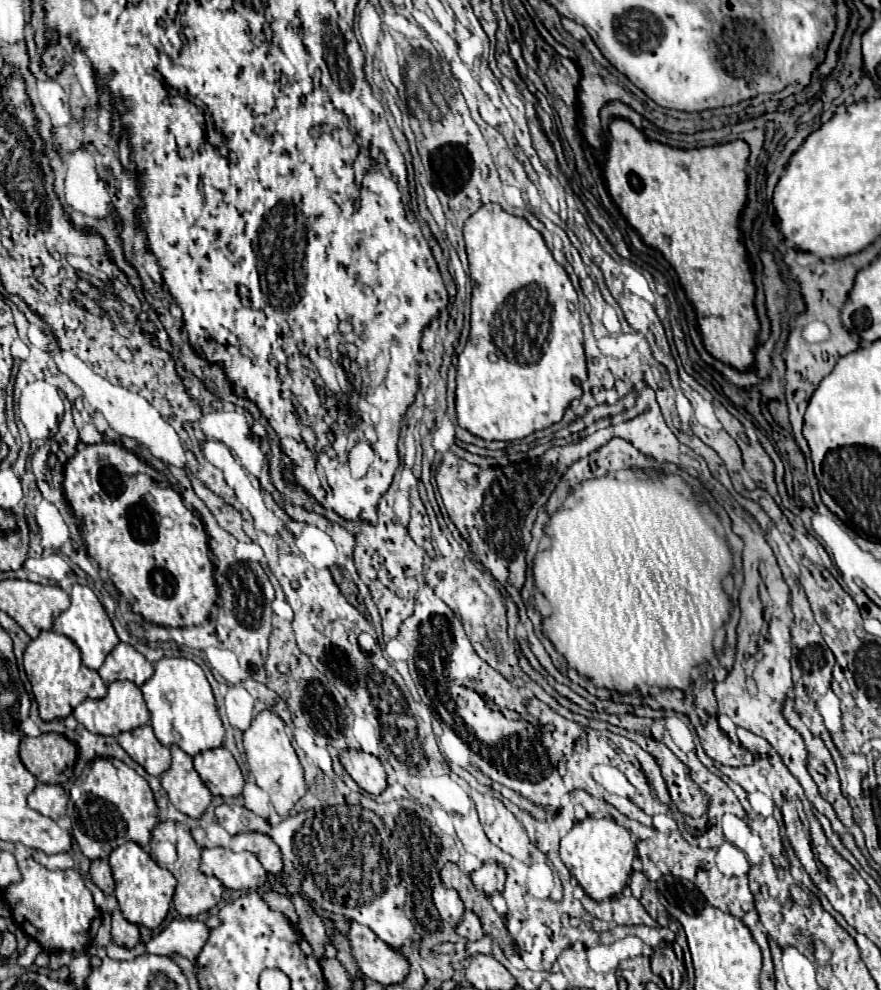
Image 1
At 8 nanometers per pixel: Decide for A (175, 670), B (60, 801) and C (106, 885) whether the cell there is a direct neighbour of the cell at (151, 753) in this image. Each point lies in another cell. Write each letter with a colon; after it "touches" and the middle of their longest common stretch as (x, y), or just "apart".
A: touches (157, 737)
B: apart
C: apart

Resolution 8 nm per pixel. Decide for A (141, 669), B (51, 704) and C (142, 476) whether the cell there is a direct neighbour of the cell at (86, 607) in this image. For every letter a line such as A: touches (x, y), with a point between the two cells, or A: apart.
A: touches (107, 654)
B: touches (77, 646)
C: apart

